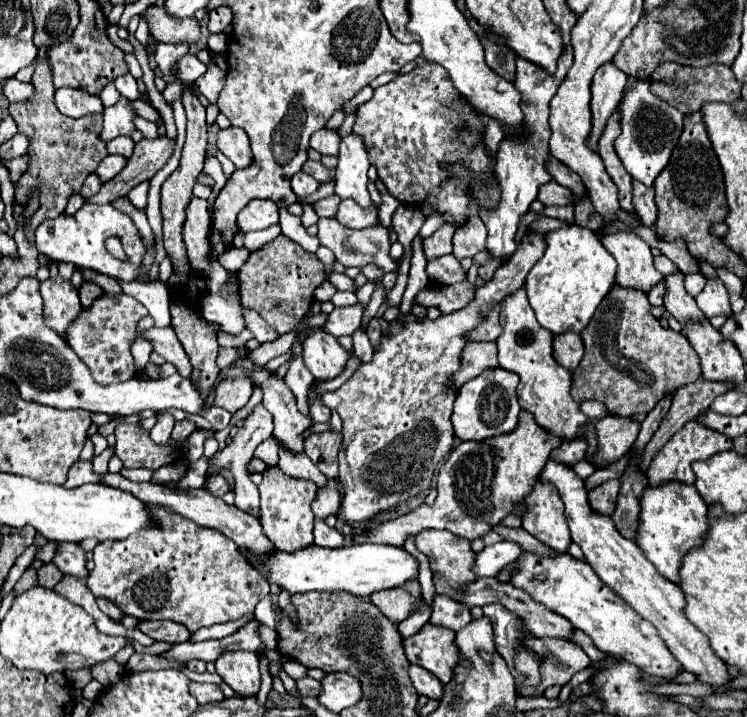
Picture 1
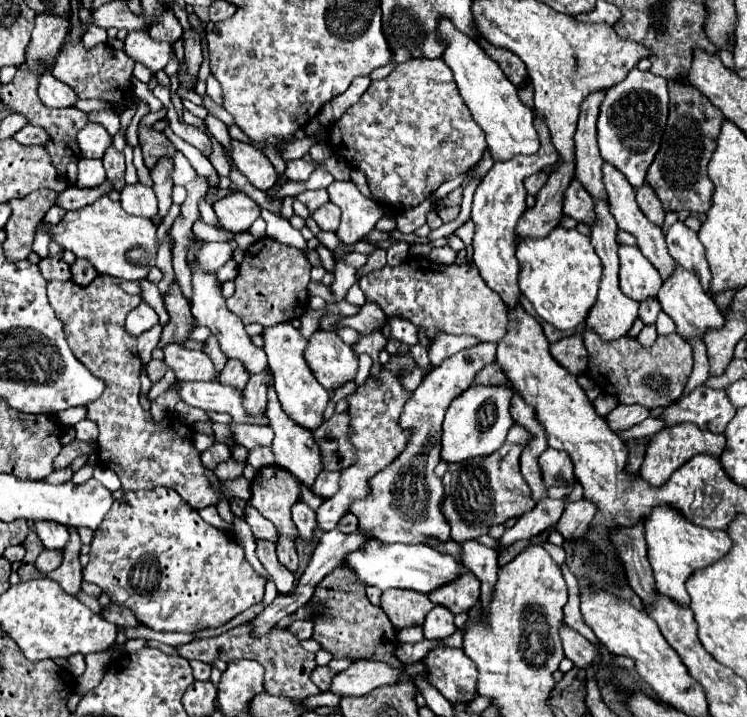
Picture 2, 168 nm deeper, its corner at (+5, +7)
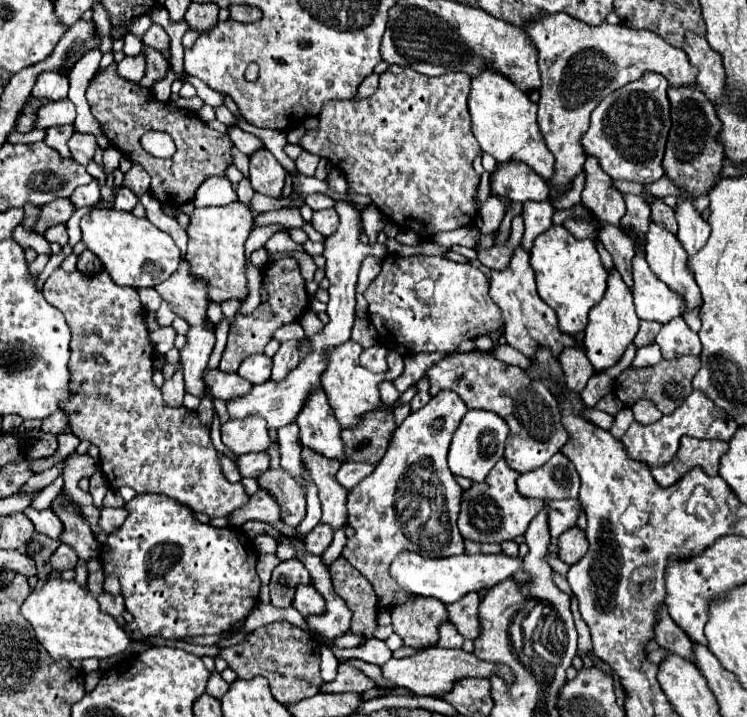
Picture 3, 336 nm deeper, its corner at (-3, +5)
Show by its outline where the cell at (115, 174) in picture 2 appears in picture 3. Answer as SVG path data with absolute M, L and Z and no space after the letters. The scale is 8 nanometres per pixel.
M125 185L117 187L117 197L115 197L115 205L113 207L121 209L121 211L131 211L135 205L137 205L137 195Z

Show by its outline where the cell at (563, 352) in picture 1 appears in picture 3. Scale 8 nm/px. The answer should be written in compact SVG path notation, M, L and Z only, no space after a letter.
M583 345L563 349L563 353L559 355L559 363L565 371L565 383L571 391L583 391L589 377L595 375L595 369L591 367L591 361L583 351Z

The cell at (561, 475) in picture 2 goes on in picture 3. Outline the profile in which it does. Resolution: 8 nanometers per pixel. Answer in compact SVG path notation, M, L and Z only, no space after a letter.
M555 453L543 467L523 473L517 479L517 485L521 495L543 501L579 497L579 475L563 453Z

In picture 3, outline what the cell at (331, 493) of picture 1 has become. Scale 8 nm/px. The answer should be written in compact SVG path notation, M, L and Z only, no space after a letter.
M345 461L337 473L337 483L341 487L345 487L347 491L351 491L351 487L355 487L361 479L365 479L375 467L369 463L355 463L355 461Z

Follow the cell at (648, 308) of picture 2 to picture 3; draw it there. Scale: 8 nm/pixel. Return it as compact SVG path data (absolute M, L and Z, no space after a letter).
M641 321L639 333L637 333L637 337L635 337L635 345L637 345L637 347L643 347L643 345L649 345L649 343L653 343L661 327L663 327L661 323L651 323L651 321Z

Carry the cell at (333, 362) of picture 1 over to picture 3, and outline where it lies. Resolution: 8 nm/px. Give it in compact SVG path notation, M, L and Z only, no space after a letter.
M351 339L347 343L341 343L339 347L331 347L331 351L325 351L327 367L323 371L321 385L323 385L323 391L329 399L341 427L355 427L357 421L363 417L363 413L375 409L381 403L379 389L377 389L379 381L383 381L383 379L393 381L395 377L399 377L403 373L403 357L397 351L389 350L387 354L389 367L387 375L375 375L375 373L363 369L361 363L359 363L359 355L361 355L361 345L351 341Z

